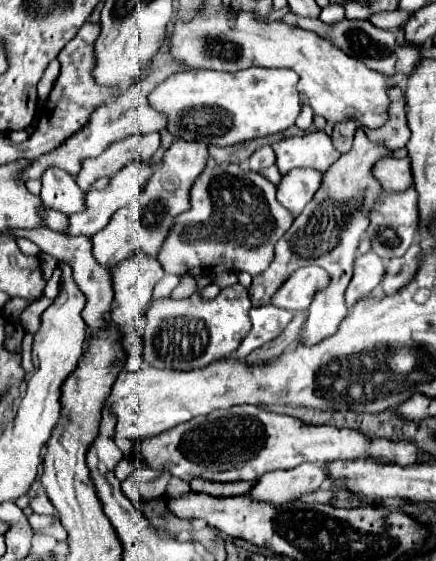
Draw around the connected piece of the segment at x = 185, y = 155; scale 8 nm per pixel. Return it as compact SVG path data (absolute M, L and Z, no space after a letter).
M175 137L175 141L161 159L161 165L147 179L139 197L131 205L121 207L111 217L107 227L95 233L93 255L97 255L97 261L101 261L101 265L109 265L113 269L117 261L129 257L129 253L137 249L143 249L151 257L157 257L161 243L169 233L169 225L173 225L173 217L189 209L189 189L199 177L199 173L205 169L207 147L209 145L203 141L185 141L183 137Z

